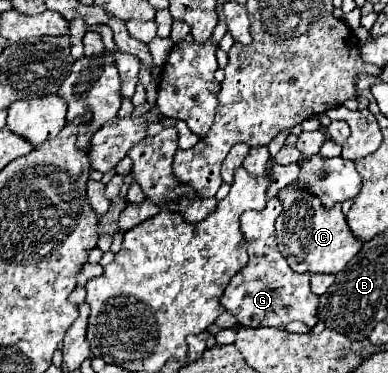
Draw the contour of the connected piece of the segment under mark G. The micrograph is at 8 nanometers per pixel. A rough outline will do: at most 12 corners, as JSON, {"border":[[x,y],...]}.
{"border":[[281,200],[245,212],[249,262],[221,304],[241,326],[317,324],[309,272],[277,250]]}

